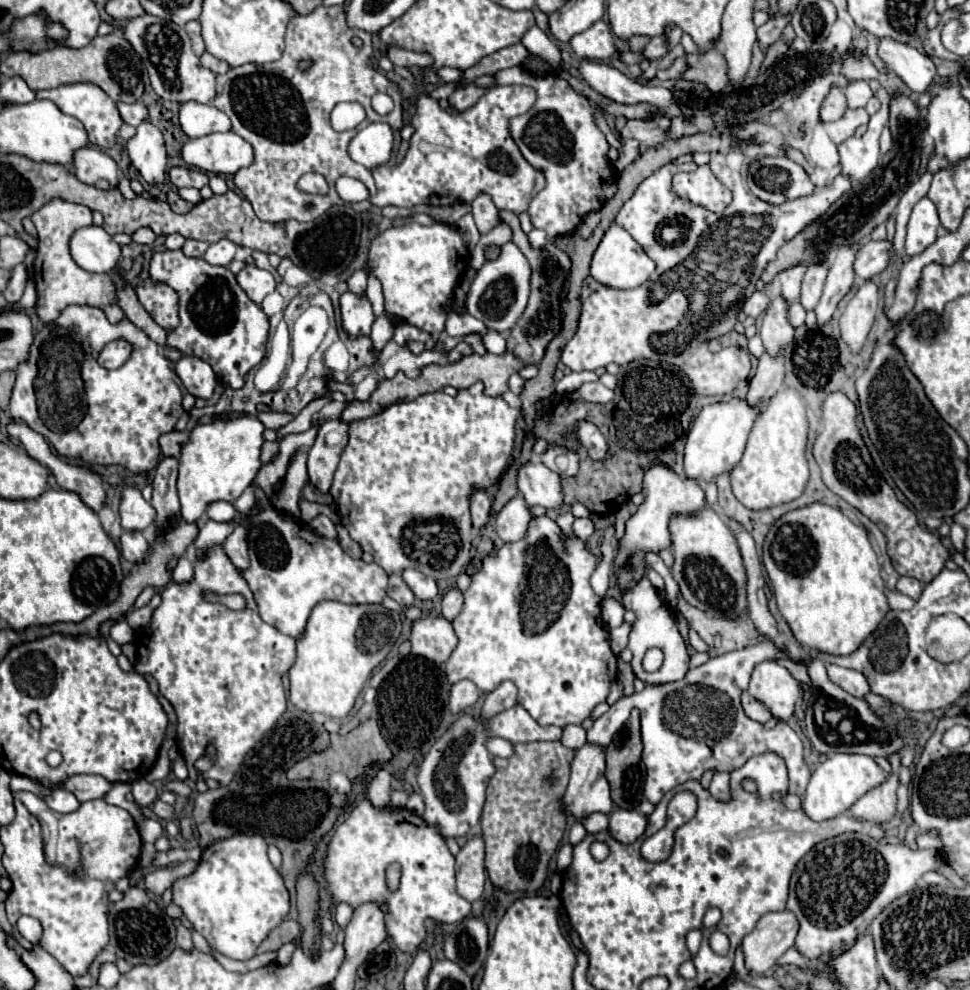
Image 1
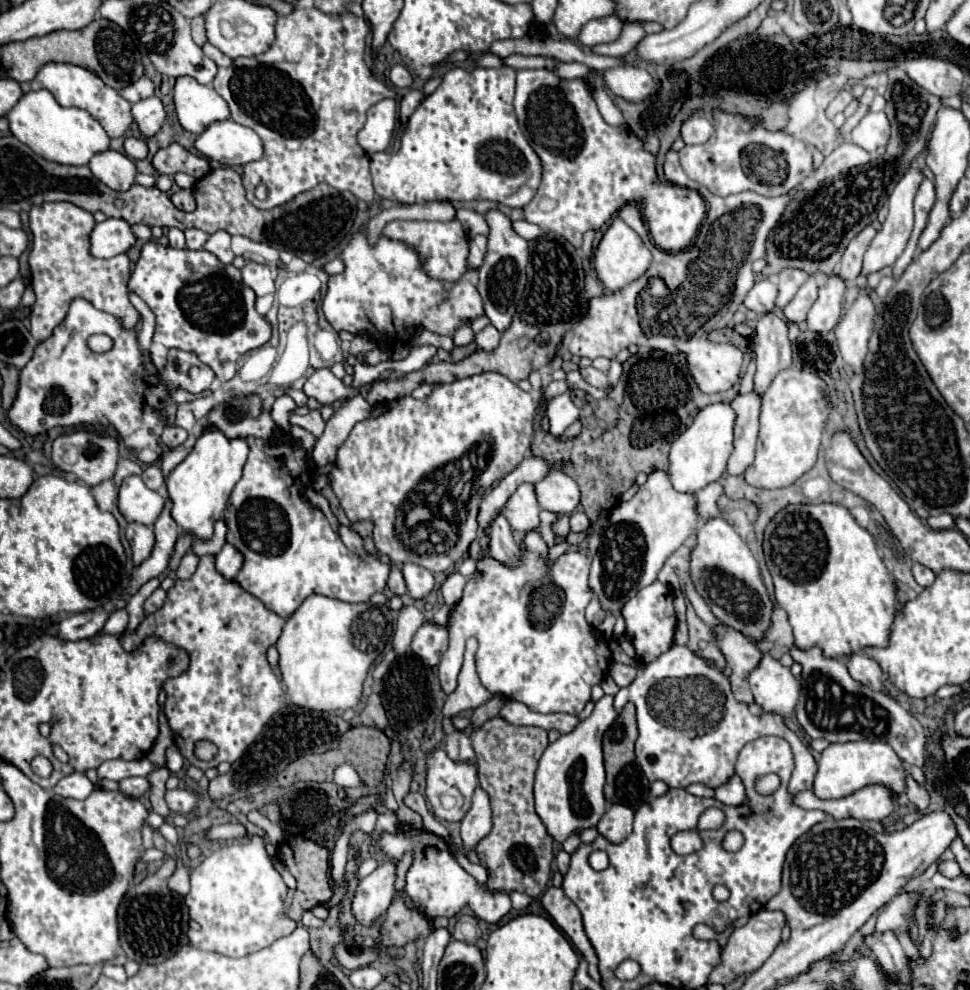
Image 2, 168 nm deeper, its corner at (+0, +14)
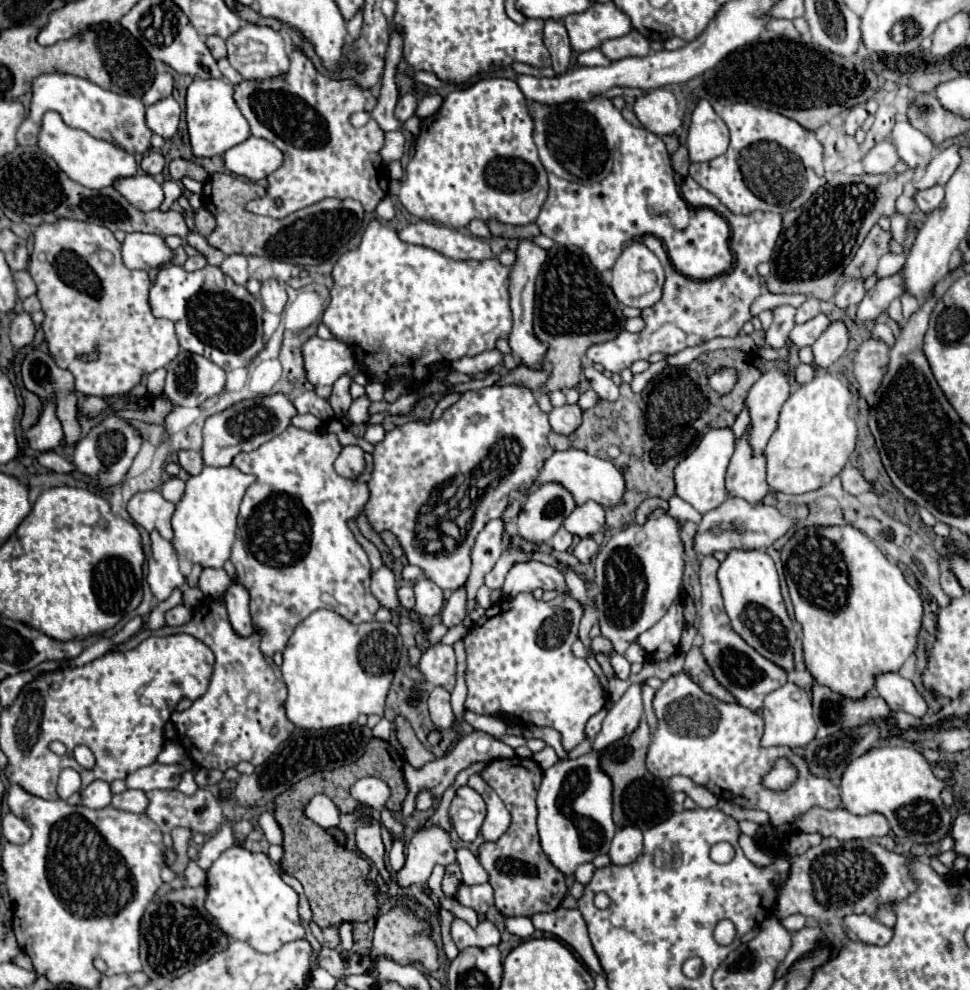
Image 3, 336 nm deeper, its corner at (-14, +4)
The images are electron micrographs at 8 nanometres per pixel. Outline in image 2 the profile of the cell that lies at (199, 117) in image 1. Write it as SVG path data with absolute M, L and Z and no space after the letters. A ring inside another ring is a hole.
M190 76L176 80L174 104L182 128L194 134L200 134L210 122L230 118L226 100L212 86L202 86Z

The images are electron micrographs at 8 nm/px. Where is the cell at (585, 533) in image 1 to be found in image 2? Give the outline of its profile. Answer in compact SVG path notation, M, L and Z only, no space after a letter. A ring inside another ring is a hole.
M582 510L572 512L572 514L570 514L570 528L572 528L572 532L588 530L588 528L590 528L590 520L588 520L588 516L586 516Z

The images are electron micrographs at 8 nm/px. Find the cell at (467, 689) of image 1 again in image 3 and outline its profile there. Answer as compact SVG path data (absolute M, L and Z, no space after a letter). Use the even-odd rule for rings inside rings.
M474 774L468 782L470 788L474 788L486 802L486 808L488 808L488 814L486 814L486 820L482 824L482 836L484 840L488 842L494 842L498 840L510 826L510 812L506 810L504 802L500 800L500 796L482 780L482 776Z

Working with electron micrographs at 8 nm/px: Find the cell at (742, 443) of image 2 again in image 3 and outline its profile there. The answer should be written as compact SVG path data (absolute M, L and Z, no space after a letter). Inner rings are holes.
M748 434L736 442L736 450L726 472L726 490L728 496L744 498L754 506L760 504L762 498L770 492L766 484L766 458L752 456Z

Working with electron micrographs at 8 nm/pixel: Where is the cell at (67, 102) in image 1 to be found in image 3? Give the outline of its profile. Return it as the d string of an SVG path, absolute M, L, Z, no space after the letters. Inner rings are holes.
M42 74L32 80L32 100L30 100L30 114L22 122L18 130L24 134L38 134L40 122L44 112L58 112L66 126L84 130L94 134L94 138L118 138L118 146L130 154L144 154L150 148L152 130L146 126L144 120L144 104L140 98L114 94L92 84L86 78L70 76L70 74Z

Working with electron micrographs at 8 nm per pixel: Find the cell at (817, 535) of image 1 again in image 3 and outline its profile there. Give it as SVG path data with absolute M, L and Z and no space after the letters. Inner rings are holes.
M852 526L802 528L782 548L786 582L794 602L796 620L802 624L806 670L822 686L846 698L864 698L874 690L876 676L898 672L916 652L922 626L922 598L906 582L900 568L892 564L872 540Z

